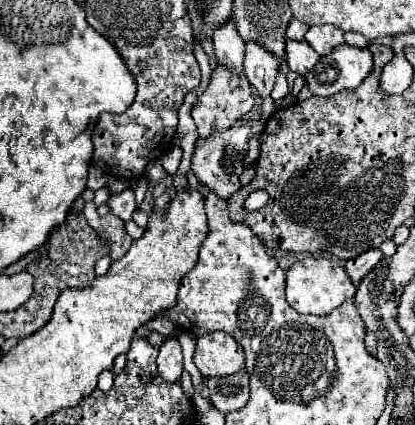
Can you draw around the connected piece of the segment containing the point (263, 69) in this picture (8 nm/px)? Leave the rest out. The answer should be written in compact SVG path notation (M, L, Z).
M246 42L244 74L262 96L262 116L270 116L274 112L274 102L270 98L270 92L272 92L278 70L280 70L278 56L274 56L272 52L268 52L264 46L256 42Z

